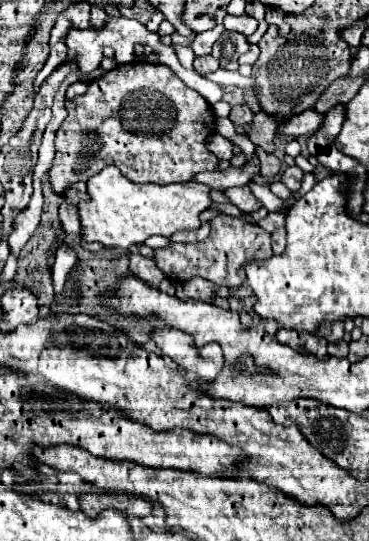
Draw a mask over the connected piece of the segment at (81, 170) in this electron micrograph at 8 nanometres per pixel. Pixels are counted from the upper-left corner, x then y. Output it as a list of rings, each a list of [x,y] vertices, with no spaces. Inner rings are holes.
[[[130,62],[116,66],[104,76],[92,80],[84,96],[66,102],[68,116],[56,132],[56,156],[48,172],[52,188],[62,196],[72,182],[86,182],[104,166],[114,164],[132,182],[188,182],[194,174],[204,170],[216,170],[218,158],[208,150],[208,136],[214,134],[214,110],[192,88],[188,88],[174,72],[164,64]]]

